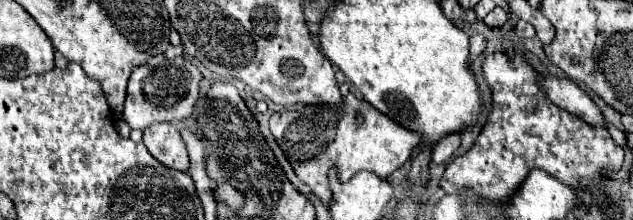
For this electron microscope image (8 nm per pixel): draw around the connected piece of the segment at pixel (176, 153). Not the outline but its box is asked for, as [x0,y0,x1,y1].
[144,123,188,171]

